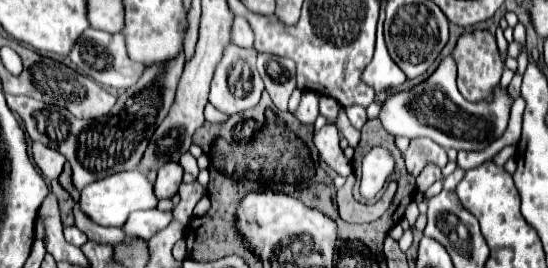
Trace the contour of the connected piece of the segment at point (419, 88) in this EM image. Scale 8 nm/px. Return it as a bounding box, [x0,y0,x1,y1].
[379,56,511,150]

